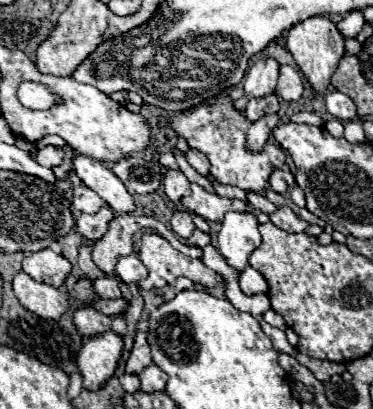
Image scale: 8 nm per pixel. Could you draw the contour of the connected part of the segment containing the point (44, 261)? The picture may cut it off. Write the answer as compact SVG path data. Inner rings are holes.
M40 249L36 253L28 253L22 261L22 267L34 281L48 283L52 287L60 287L72 269L70 261L54 253L52 249Z

